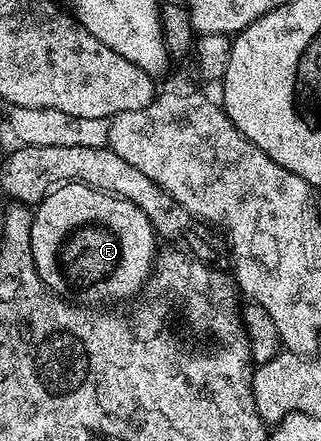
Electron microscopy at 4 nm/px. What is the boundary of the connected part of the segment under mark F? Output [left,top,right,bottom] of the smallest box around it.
[30,184,160,310]

